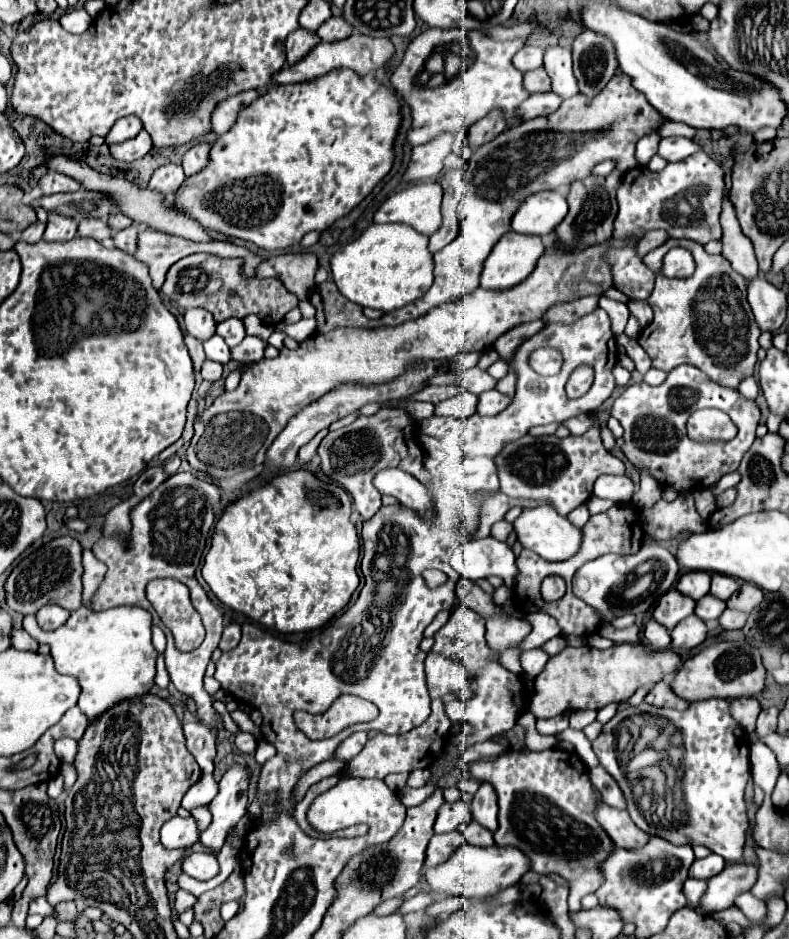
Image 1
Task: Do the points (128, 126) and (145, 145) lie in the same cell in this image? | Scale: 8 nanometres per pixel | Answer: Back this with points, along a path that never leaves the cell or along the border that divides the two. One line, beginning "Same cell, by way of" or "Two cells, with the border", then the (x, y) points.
Two cells, with the border (110, 148), (111, 145), (118, 145), (119, 143), (124, 143), (125, 141), (127, 141), (127, 139), (133, 139), (133, 137), (136, 137), (143, 130)

